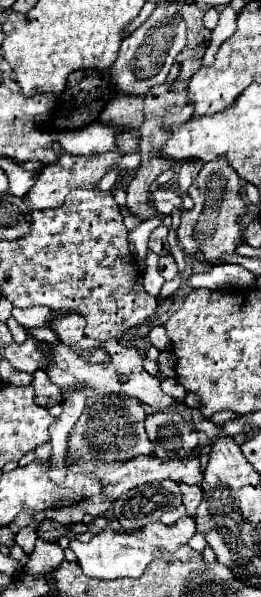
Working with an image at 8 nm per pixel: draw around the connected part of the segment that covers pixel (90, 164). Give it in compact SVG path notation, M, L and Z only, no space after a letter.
M120 132L116 136L116 148L114 152L102 152L102 154L92 154L92 156L74 156L74 154L68 154L62 150L62 146L56 142L54 144L54 152L58 156L58 160L54 164L48 164L44 166L38 174L36 174L36 182L34 186L30 188L30 192L24 196L28 204L32 204L34 208L38 210L44 210L44 208L60 208L64 204L64 198L76 190L76 188L96 188L98 182L102 180L102 176L106 172L112 170L112 166L126 154L132 154L138 150L138 144L140 144L140 136L134 134L134 132Z

